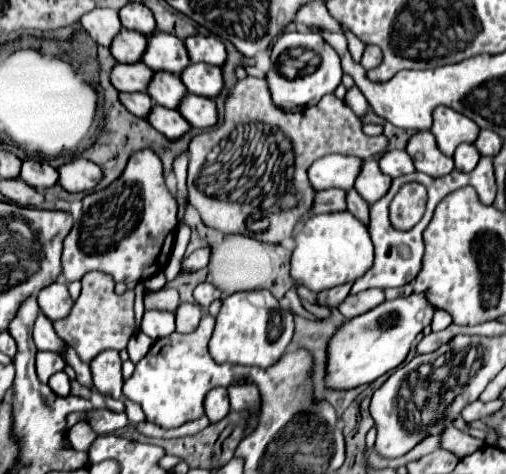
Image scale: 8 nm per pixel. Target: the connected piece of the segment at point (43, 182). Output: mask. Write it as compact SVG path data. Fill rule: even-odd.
M25 160L21 168L21 180L25 180L35 188L51 188L59 182L59 172L51 168L47 162Z

